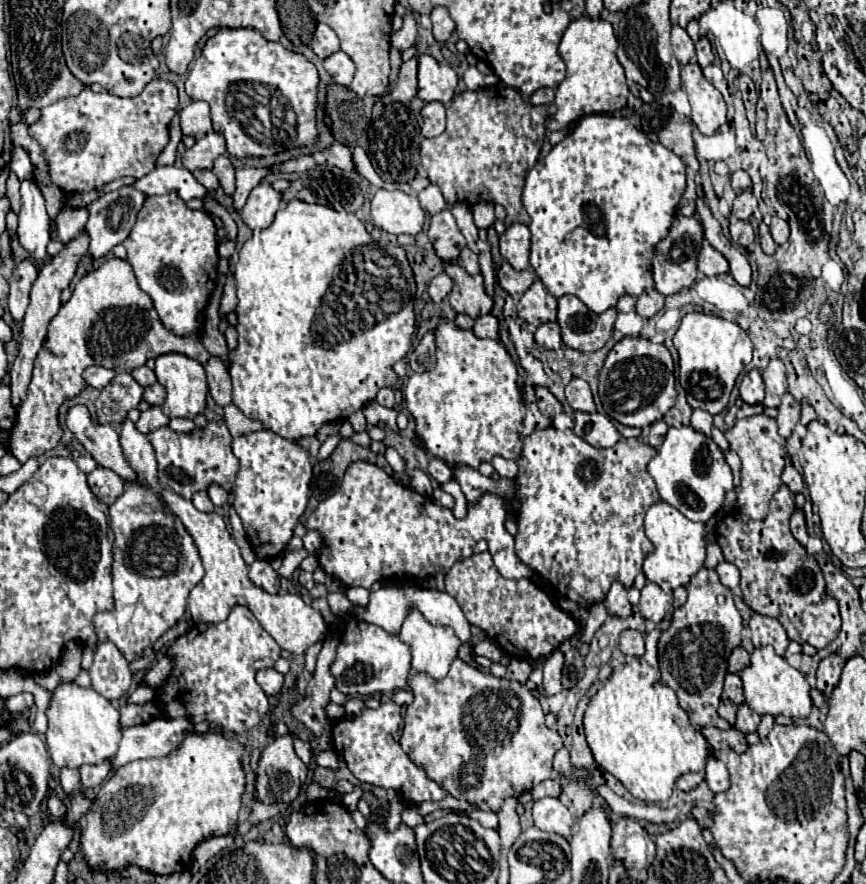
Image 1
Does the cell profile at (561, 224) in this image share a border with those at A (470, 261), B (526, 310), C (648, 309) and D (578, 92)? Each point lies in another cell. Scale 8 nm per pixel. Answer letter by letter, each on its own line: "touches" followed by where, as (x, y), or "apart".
A: apart
B: touches (546, 289)
C: touches (643, 291)
D: touches (587, 115)

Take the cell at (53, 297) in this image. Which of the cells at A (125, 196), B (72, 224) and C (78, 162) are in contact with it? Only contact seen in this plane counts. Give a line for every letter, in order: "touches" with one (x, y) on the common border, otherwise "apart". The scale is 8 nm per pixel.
A: touches (89, 241)
B: touches (73, 237)
C: apart

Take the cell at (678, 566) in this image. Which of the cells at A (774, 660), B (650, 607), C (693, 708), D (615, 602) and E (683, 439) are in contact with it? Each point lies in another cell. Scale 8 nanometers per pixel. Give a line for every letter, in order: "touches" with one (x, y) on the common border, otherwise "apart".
A: apart
B: touches (659, 586)
C: touches (693, 575)
D: apart
E: touches (685, 515)

